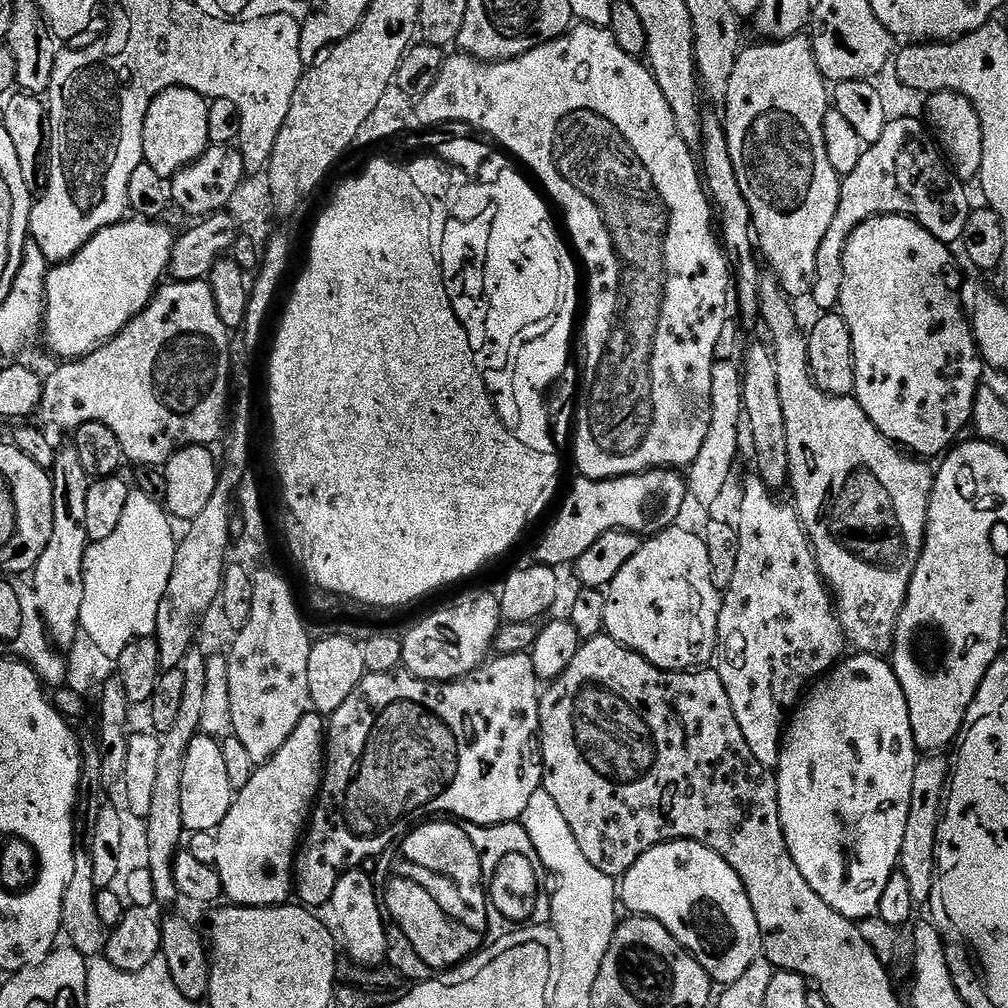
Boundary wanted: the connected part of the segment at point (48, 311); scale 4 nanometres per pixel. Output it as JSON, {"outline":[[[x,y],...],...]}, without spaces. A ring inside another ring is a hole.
{"outline":[[[124,218],[119,223],[106,226],[105,229],[98,230],[89,240],[78,249],[76,253],[68,260],[60,263],[53,263],[47,269],[44,282],[42,285],[42,312],[44,308],[44,324],[42,320],[42,332],[44,328],[44,340],[48,343],[48,348],[56,356],[64,356],[60,358],[83,358],[89,352],[99,348],[100,345],[105,344],[108,340],[114,339],[118,333],[129,324],[133,318],[152,301],[155,296],[157,288],[160,287],[162,281],[165,279],[168,271],[168,262],[170,254],[172,253],[172,242],[174,239],[174,232],[171,232],[166,225],[160,224],[159,219],[156,218]]]}

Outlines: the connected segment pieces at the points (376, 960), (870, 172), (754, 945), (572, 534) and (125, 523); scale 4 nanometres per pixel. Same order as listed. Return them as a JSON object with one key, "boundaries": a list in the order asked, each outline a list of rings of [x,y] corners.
{"boundaries":[[[[364,870],[346,872],[338,878],[338,886],[334,886],[334,894],[330,901],[332,920],[330,931],[335,943],[344,947],[349,961],[361,966],[380,966],[388,956],[388,932],[384,929],[386,916],[378,897],[378,884],[364,873]]],[[[917,118],[889,120],[878,142],[867,145],[858,158],[858,166],[840,182],[838,210],[826,229],[826,238],[818,246],[818,266],[814,266],[814,286],[810,293],[820,310],[832,310],[840,303],[842,290],[842,258],[844,244],[856,227],[871,216],[908,216],[918,222],[934,238],[952,246],[962,238],[970,211],[968,192],[962,181],[949,168],[929,129]]],[[[671,840],[668,844],[646,850],[646,854],[642,854],[642,858],[638,858],[638,862],[634,862],[619,881],[618,900],[623,907],[625,904],[629,908],[629,913],[657,920],[717,985],[738,982],[738,978],[742,978],[742,973],[750,967],[750,962],[761,955],[758,918],[754,918],[750,898],[738,874],[714,850],[693,840]]],[[[649,468],[647,472],[632,472],[628,476],[613,476],[607,480],[589,480],[587,478],[576,478],[572,484],[572,489],[568,492],[568,497],[564,500],[564,505],[560,508],[560,513],[556,516],[556,521],[548,528],[548,533],[540,540],[540,545],[536,548],[536,556],[534,556],[535,563],[546,564],[550,568],[559,569],[560,564],[568,564],[568,566],[575,565],[578,558],[582,558],[582,554],[586,554],[586,550],[590,550],[590,546],[594,546],[594,542],[598,542],[598,538],[602,538],[602,534],[607,532],[615,532],[617,530],[622,532],[634,532],[637,534],[655,534],[663,532],[665,528],[673,527],[677,523],[676,520],[680,516],[680,511],[684,508],[684,500],[689,499],[688,485],[685,477],[681,475],[677,469],[674,468]]],[[[132,490],[114,534],[89,543],[86,550],[80,626],[112,661],[118,660],[130,642],[155,637],[158,606],[162,606],[162,594],[170,583],[178,543],[171,523],[161,501]]]]}

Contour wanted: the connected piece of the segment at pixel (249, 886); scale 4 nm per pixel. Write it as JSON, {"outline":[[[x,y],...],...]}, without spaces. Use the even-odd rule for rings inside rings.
{"outline":[[[309,710],[303,718],[298,722],[298,726],[294,726],[294,734],[290,734],[290,738],[286,738],[286,742],[282,745],[282,750],[278,750],[278,754],[274,754],[265,764],[259,765],[256,773],[250,778],[250,782],[246,782],[246,786],[235,793],[230,810],[226,814],[224,821],[220,823],[216,832],[216,841],[218,842],[218,858],[215,862],[215,869],[220,875],[220,886],[225,897],[229,896],[233,905],[242,908],[274,908],[277,904],[285,903],[293,895],[294,892],[294,861],[298,851],[298,845],[302,840],[302,833],[306,828],[306,821],[310,816],[310,809],[316,803],[316,797],[320,794],[320,786],[324,774],[324,765],[326,763],[326,720],[325,717],[315,710]]]}

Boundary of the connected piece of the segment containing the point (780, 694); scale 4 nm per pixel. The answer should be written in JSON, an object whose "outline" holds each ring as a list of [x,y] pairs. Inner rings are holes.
{"outline":[[[749,474],[744,480],[744,493],[740,496],[740,513],[734,517],[736,533],[738,534],[738,567],[734,570],[734,578],[730,586],[723,589],[720,602],[720,617],[718,618],[718,671],[722,678],[722,686],[726,686],[726,694],[730,694],[730,706],[734,706],[734,718],[738,718],[738,726],[742,726],[742,738],[746,738],[746,746],[750,746],[750,754],[762,762],[762,766],[773,770],[780,766],[780,742],[784,735],[786,721],[790,713],[797,707],[798,701],[805,695],[806,689],[817,678],[829,671],[845,655],[846,641],[844,631],[836,617],[836,609],[831,592],[825,584],[816,565],[816,554],[812,550],[812,543],[808,540],[804,528],[800,524],[800,515],[791,503],[783,504],[779,495],[774,494],[773,489],[767,488],[762,478],[755,474]]]}

